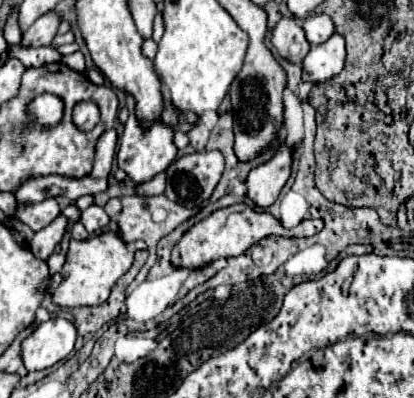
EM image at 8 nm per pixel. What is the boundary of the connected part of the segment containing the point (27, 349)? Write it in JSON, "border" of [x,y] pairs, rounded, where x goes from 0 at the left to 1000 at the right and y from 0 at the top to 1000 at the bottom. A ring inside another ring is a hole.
{"border":[[[138,794],[94,814],[56,859],[51,894],[65,930],[109,930],[157,905],[181,869],[186,824],[176,809]]]}

